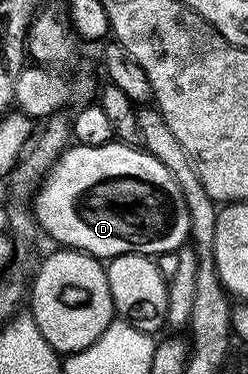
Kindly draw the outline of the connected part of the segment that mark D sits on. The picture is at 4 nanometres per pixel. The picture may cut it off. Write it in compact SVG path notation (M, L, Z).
M115 140L106 143L105 146L78 146L69 145L61 154L60 159L50 167L48 173L45 174L43 182L40 183L35 191L34 199L36 203L31 203L30 209L35 217L37 225L41 231L44 230L50 237L64 248L73 250L82 250L85 254L90 254L94 258L101 260L111 260L120 254L146 254L155 256L165 254L171 250L179 251L180 247L189 241L189 230L191 228L191 220L188 215L186 202L183 200L182 192L178 188L178 184L174 180L174 176L170 176L170 172L166 172L166 168L158 160L154 160L154 156L150 156L148 151L135 146L125 146L123 142Z

